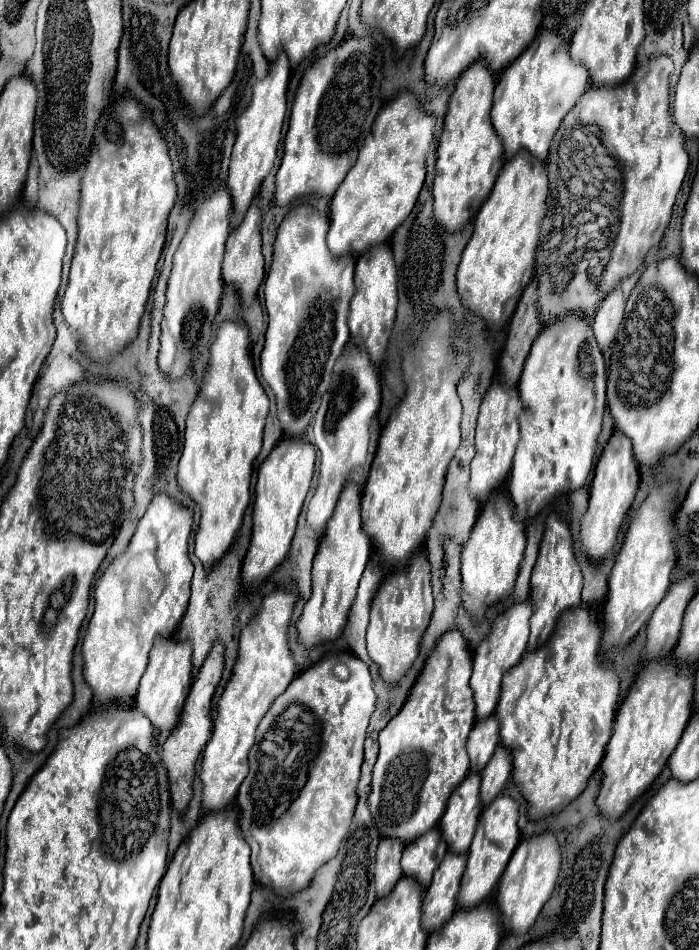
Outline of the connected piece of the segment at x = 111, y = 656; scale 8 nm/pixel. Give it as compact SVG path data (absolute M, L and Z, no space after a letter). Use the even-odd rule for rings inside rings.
M155 494L145 516L139 520L139 526L127 546L127 556L131 558L131 570L105 570L95 586L95 612L89 620L85 638L83 638L83 676L93 690L93 704L103 706L117 700L131 700L139 688L139 680L149 662L149 650L155 638L169 638L177 624L181 622L187 604L189 604L189 586L193 576L193 562L189 560L187 540L191 534L193 516L191 512L173 502L167 494ZM141 564L155 564L159 570L141 580Z

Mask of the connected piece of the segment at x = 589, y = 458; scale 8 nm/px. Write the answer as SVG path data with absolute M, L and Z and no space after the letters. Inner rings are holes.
M567 316L565 320L557 320L543 328L525 360L519 380L519 396L527 412L519 416L521 440L507 486L517 520L527 522L535 518L547 502L559 494L581 488L591 474L605 412L603 384L607 384L607 374L603 360L593 364L593 380L579 374L579 346L585 338L593 338L589 322L579 316ZM583 392L595 396L591 408L579 404Z

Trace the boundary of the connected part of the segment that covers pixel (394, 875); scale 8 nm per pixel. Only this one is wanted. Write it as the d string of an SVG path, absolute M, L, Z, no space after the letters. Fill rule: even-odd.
M383 838L377 848L377 864L375 864L375 886L377 886L377 896L389 896L399 878L403 876L401 872L401 852L405 848L403 840L391 840Z

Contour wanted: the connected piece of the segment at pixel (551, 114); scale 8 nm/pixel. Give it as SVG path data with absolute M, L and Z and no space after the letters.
M551 30L539 32L531 46L509 68L505 68L495 88L491 122L503 140L505 158L513 158L525 148L543 162L565 114L577 104L587 86L587 68L571 60L567 44Z

